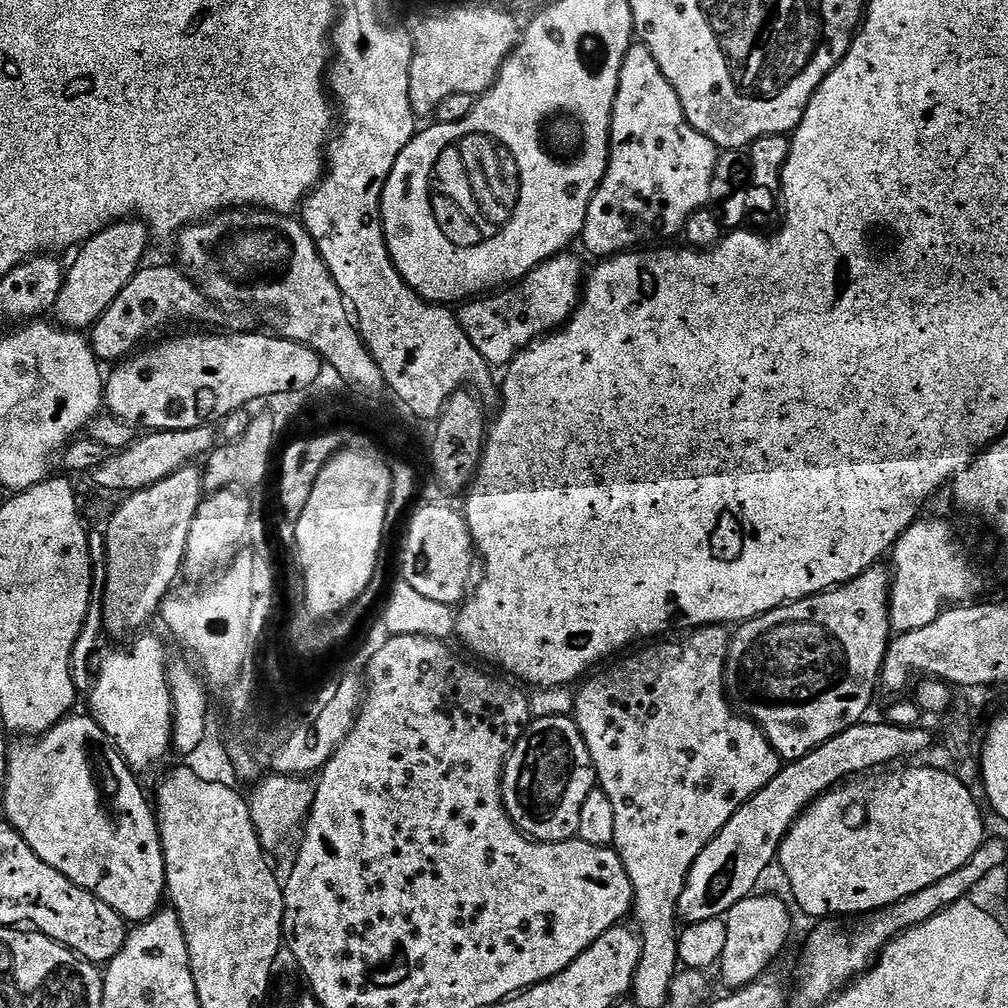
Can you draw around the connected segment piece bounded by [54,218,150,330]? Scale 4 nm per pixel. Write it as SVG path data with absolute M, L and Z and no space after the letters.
M129 218L103 228L97 236L92 236L79 245L77 252L80 253L77 254L76 261L72 265L69 263L66 268L64 285L56 299L55 319L73 330L88 330L91 324L92 327L99 325L102 314L106 314L110 302L114 302L114 298L122 294L122 286L126 286L126 282L130 282L130 278L134 278L134 274L139 272L145 263L144 255L148 252L148 240L150 241L150 233L147 224L139 218Z

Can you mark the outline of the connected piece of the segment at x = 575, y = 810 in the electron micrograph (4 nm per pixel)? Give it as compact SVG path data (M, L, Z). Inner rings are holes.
M571 715L533 719L504 761L504 809L516 827L533 840L559 844L561 840L573 839L582 802L595 787L590 750L586 750L586 742Z

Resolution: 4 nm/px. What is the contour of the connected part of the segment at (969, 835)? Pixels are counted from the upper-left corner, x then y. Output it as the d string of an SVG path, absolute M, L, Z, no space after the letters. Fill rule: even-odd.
M908 768L904 773L896 772L893 776L884 776L881 780L874 781L873 784L862 785L861 788L856 785L856 782L848 782L843 787L837 786L832 791L825 792L816 803L809 804L801 812L792 829L785 834L784 841L780 844L778 868L780 864L785 878L788 879L788 888L792 891L797 906L808 916L818 916L817 918L854 916L853 918L856 918L860 916L859 912L862 912L861 914L876 914L881 909L909 898L910 895L916 894L936 882L942 882L942 878L946 878L946 874L954 874L954 870L966 866L966 862L970 862L970 858L974 858L974 850L978 850L986 839L984 820L980 817L980 808L976 804L979 803L977 797L973 796L972 789L964 785L957 776L952 775L951 771L944 769L943 772L940 768ZM859 800L868 804L868 809L864 812L864 821L857 828L851 828L848 824L840 824L840 808L846 807L847 804L856 804Z

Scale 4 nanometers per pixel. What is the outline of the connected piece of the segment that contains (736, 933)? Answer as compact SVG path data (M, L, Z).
M747 896L735 904L722 920L724 949L718 961L720 976L724 979L726 989L744 988L767 973L776 956L784 952L788 939L792 936L792 916L788 908L776 896Z

